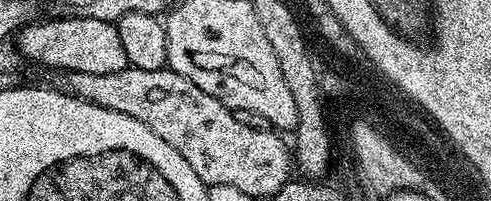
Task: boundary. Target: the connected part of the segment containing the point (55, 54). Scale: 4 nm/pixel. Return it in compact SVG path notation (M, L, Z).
M69 16L54 18L44 24L31 22L18 33L19 52L35 64L44 64L47 68L60 68L63 74L80 72L81 74L117 74L129 65L121 38L114 23L109 20Z

